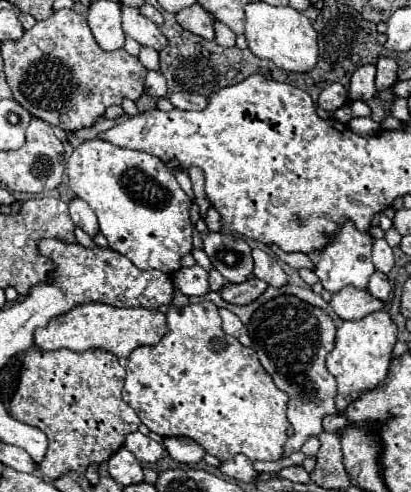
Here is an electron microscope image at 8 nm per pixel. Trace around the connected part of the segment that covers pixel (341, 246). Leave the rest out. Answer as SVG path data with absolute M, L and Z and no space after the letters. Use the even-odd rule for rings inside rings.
M346 222L340 230L336 240L324 248L316 258L316 276L320 278L322 286L330 292L336 294L340 292L344 286L354 286L358 290L366 290L370 276L376 272L372 266L372 236L366 232L358 232L352 222Z

